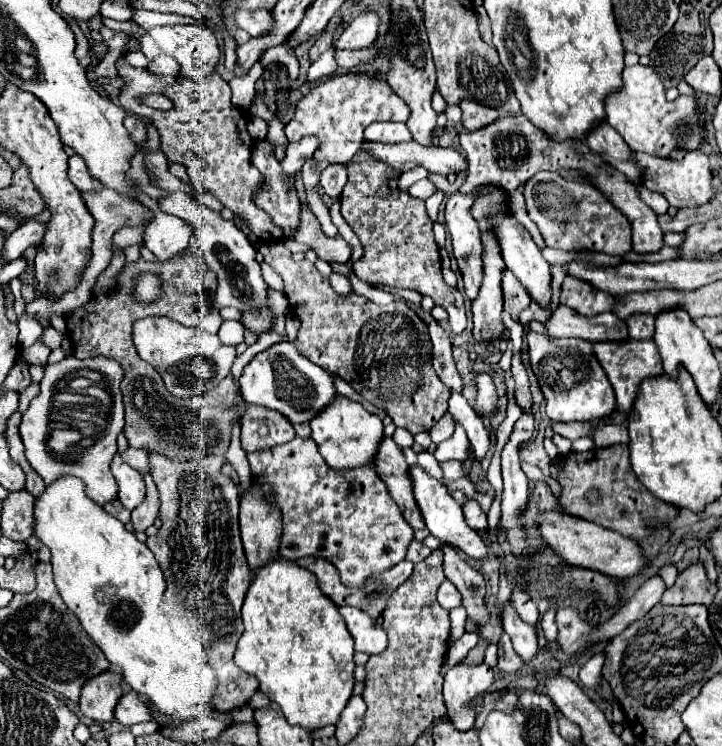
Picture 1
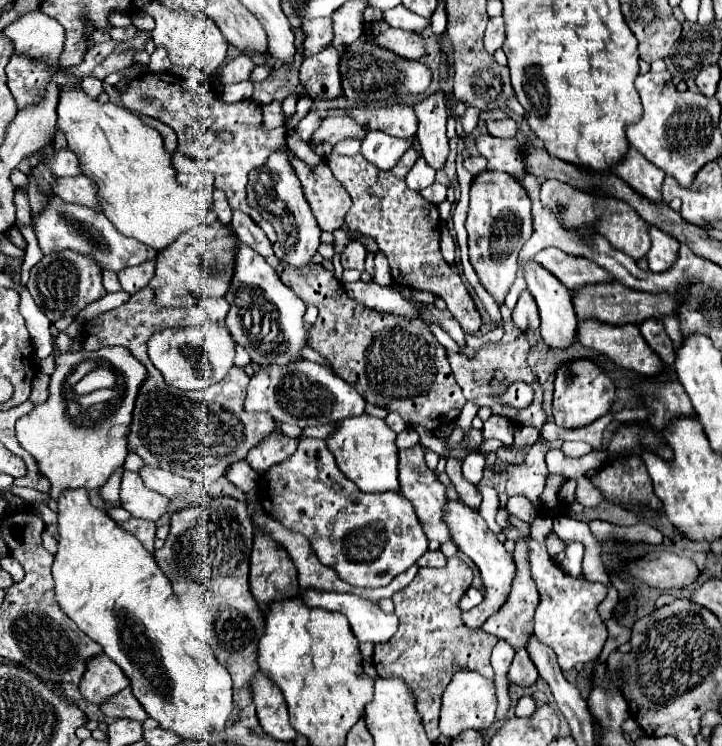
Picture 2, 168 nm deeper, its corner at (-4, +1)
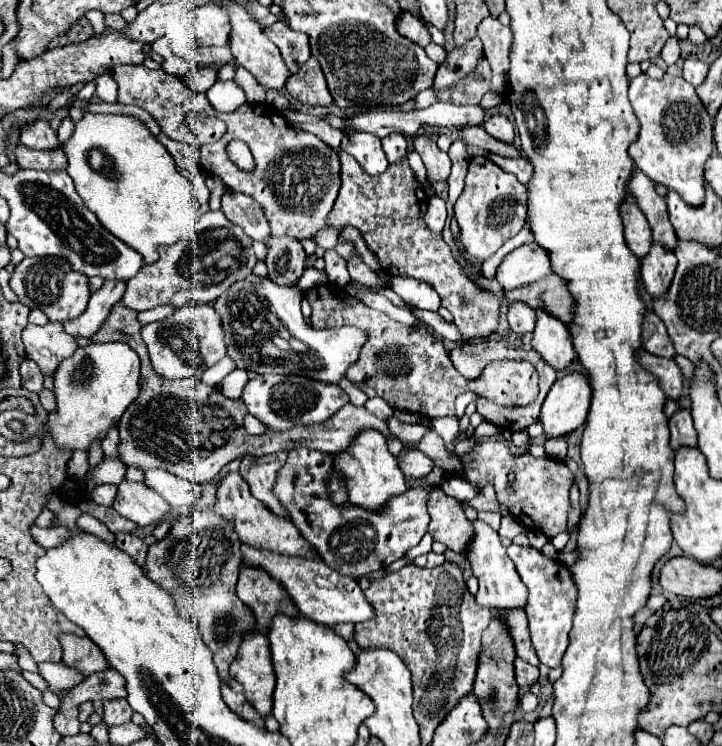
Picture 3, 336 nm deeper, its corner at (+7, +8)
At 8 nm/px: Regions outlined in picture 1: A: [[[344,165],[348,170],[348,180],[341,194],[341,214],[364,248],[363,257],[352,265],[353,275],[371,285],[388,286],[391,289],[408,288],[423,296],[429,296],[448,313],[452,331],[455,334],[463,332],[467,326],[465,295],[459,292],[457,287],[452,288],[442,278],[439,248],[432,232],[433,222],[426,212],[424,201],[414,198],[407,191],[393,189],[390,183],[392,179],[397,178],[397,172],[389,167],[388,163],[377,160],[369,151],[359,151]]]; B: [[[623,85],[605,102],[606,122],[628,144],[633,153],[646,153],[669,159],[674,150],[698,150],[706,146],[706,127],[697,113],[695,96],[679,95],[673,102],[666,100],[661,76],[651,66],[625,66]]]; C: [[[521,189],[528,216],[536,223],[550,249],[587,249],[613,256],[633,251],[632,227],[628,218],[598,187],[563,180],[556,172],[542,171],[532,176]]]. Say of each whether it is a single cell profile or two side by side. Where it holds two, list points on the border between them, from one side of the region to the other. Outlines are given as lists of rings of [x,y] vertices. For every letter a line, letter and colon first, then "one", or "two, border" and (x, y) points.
A: one
B: one
C: one

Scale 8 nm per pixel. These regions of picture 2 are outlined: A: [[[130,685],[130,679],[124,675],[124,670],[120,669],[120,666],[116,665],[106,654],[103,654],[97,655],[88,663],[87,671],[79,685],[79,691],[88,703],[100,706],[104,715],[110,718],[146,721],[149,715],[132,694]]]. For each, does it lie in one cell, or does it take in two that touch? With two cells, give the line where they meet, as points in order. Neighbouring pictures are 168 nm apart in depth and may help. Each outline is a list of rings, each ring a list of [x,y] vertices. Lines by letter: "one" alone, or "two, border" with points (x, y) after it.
A: two, border (129, 687), (114, 694), (100, 706)

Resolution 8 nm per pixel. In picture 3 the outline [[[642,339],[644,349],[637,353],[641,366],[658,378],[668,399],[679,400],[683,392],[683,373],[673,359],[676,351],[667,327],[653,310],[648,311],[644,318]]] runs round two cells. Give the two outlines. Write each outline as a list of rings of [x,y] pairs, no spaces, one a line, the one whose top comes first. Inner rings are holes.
[[[648,311],[642,324],[642,339],[645,351],[653,356],[673,359],[676,355],[675,347],[667,333],[665,323],[655,314]]]
[[[645,349],[638,351],[638,360],[648,372],[652,372],[659,380],[661,389],[668,399],[677,401],[683,392],[683,373],[674,359],[653,356]]]

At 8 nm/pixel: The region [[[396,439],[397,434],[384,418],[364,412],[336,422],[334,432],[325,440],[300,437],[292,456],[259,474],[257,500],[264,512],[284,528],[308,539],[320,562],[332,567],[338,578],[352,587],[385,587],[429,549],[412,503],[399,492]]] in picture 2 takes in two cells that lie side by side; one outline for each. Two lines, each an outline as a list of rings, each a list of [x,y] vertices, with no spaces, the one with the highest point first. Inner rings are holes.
[[[366,412],[341,419],[335,423],[335,430],[325,439],[336,466],[348,480],[354,482],[360,491],[379,493],[399,490],[397,482],[398,450],[397,434],[388,427],[384,418],[368,415]]]
[[[299,438],[298,446],[292,456],[276,463],[264,473],[259,474],[257,500],[268,516],[281,523],[281,526],[308,539],[312,550],[324,565],[332,567],[338,578],[352,587],[385,587],[392,578],[400,575],[429,548],[429,540],[424,534],[420,520],[408,499],[397,491],[368,493],[360,491],[354,482],[348,480],[336,466],[325,440],[318,438]]]

